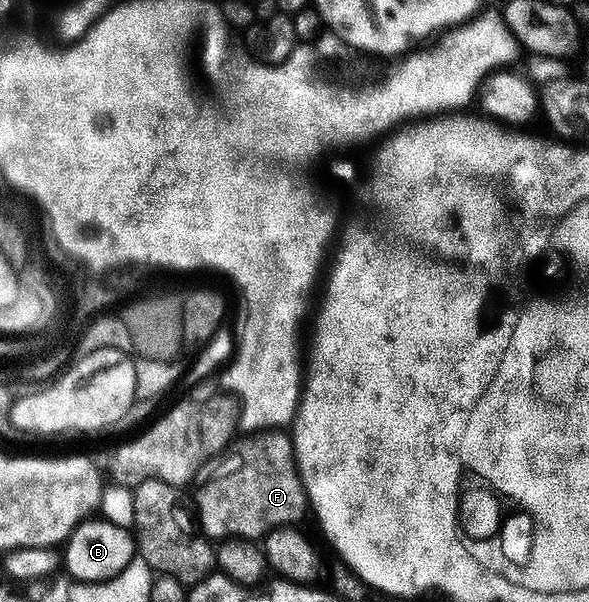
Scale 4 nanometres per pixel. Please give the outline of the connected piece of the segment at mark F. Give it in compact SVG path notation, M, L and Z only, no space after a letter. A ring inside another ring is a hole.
M256 432L251 436L246 436L243 442L241 442L241 440L235 441L233 445L223 450L221 454L217 454L215 458L204 463L198 475L194 477L192 489L194 489L194 502L192 498L192 506L196 511L199 527L202 533L211 540L225 540L228 538L262 540L265 539L271 530L274 530L278 526L288 526L297 523L299 521L297 518L300 517L302 513L307 513L308 510L308 499L306 489L302 483L302 473L298 471L298 459L294 456L294 440L293 437L286 432Z

